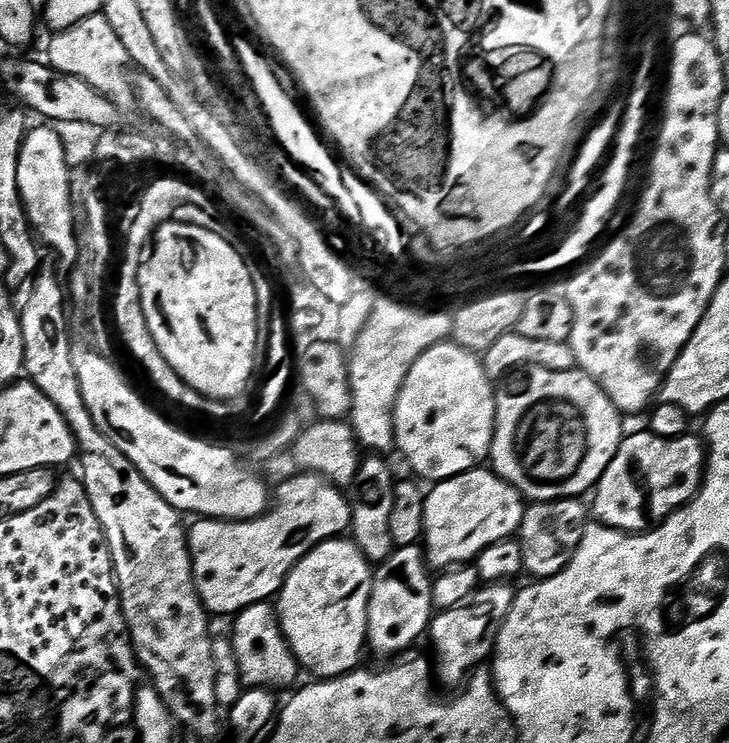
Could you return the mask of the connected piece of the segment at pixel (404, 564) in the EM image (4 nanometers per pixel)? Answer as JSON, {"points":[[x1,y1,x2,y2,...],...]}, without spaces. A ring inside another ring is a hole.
{"points":[[411,544,401,548,393,547,390,558,386,558,381,564,375,565,372,577,372,589,370,590,370,606,368,607,368,642,367,647,372,648,380,656,396,658,401,654,415,649,420,640,420,635,429,631,434,609,432,606,432,581,430,565,426,559,426,553,420,544]]}

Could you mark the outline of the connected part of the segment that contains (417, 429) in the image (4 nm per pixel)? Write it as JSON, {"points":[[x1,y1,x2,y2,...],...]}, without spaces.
{"points":[[455,342,439,343,426,350,406,374,397,396,393,422,396,424,395,447,408,459,417,477,439,482,481,467,489,459,496,429,496,390,493,377,486,374,483,359]]}

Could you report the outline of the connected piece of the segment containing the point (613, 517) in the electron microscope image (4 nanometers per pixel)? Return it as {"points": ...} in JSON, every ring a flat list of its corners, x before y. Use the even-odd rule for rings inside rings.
{"points":[[644,430,644,432,636,432,633,434,625,435,624,439,620,441,620,449,614,454,614,458,610,462,610,466,606,466,606,470,602,474,602,478,596,484,594,489,594,497,596,496,596,501,591,501,590,508,594,513,595,519,599,523,604,524,607,528,616,528,620,532,646,532,649,528,657,525,662,520,667,520,671,512,676,512,683,504,689,504,692,497,700,491,700,485,704,479,704,474,706,471,706,448,702,443,701,437,699,435,692,436,693,434,685,434,683,436,675,436,674,438,662,438,661,436,656,436,650,430]]}

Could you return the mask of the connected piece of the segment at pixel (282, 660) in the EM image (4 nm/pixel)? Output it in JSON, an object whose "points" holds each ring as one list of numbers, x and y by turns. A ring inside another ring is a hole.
{"points":[[268,602,255,604,239,612,234,623,236,625,232,628,232,646,236,649,236,664,240,667,241,674,244,675,245,685,248,688,266,688,269,690,281,690,280,688,288,687,288,689,291,689,293,687,291,684,296,680,298,665,296,656,290,645,288,645,288,641,284,639,284,632,280,629,280,618,277,609]]}

